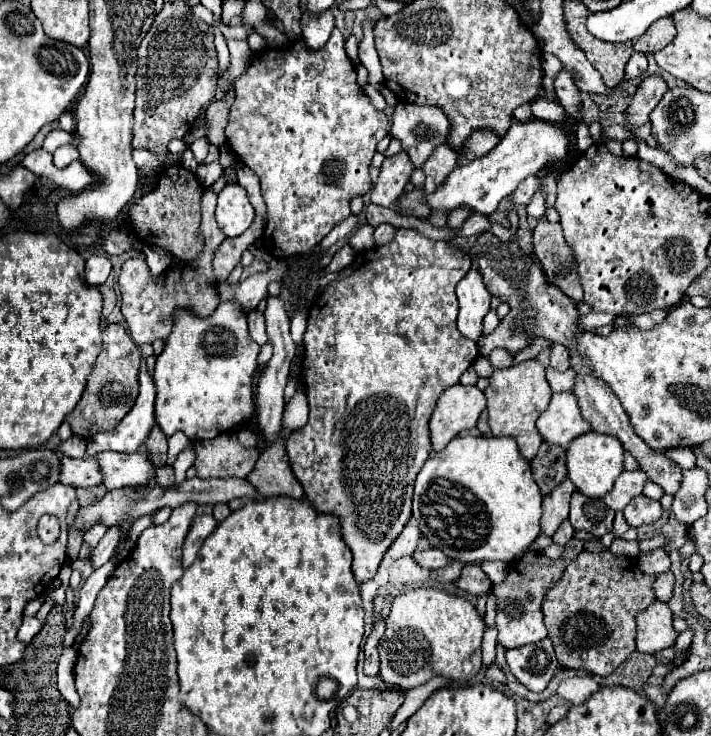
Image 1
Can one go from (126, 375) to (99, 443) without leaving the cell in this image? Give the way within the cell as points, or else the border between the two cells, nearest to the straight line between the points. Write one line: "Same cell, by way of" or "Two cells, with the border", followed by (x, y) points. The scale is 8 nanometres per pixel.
Two cells, with the border (87, 441), (96, 434), (113, 432), (114, 428), (120, 423), (120, 420), (134, 406), (139, 394), (139, 373), (142, 361)

